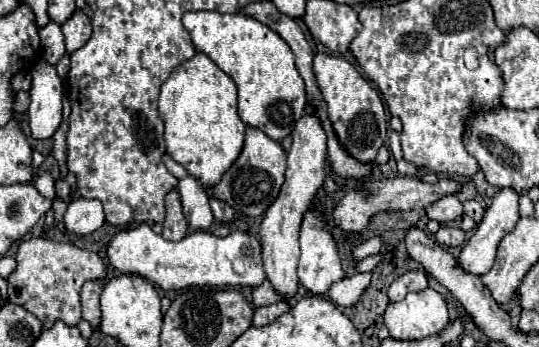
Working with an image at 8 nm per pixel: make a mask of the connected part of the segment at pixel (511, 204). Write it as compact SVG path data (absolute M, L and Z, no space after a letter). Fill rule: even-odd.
M502 188L494 200L492 200L492 206L486 210L484 218L480 220L478 228L472 232L472 236L468 238L466 246L462 246L456 262L458 266L464 270L464 272L470 272L474 276L482 276L484 272L488 272L496 260L496 248L500 244L500 240L514 230L516 222L520 220L520 214L518 214L518 192L514 192L512 188Z

